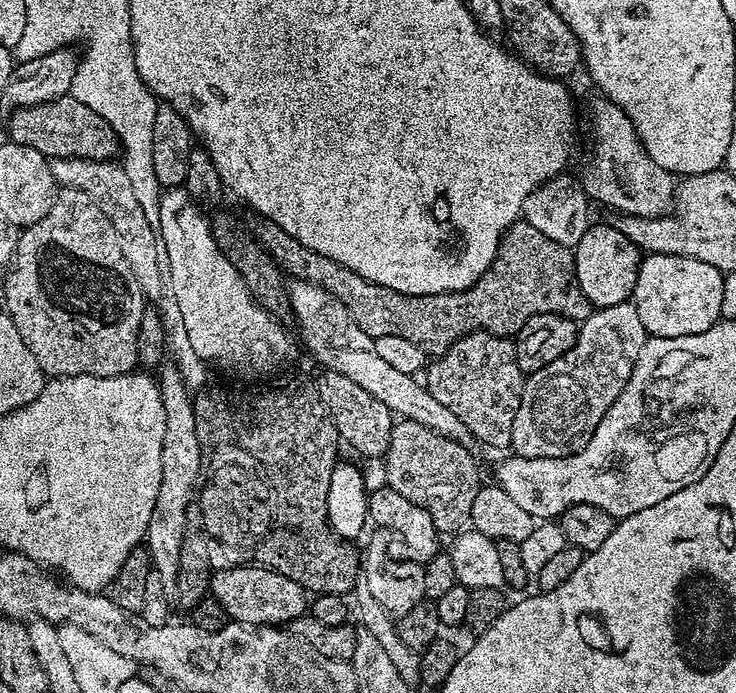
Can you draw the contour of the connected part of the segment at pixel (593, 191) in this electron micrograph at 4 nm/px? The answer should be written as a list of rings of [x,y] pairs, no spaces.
[[[599,94],[593,96],[594,98],[589,102],[588,108],[592,111],[592,152],[596,156],[589,158],[589,168],[585,170],[584,176],[582,175],[584,192],[588,195],[589,201],[596,203],[597,200],[598,203],[613,208],[616,214],[641,216],[646,220],[663,217],[667,213],[664,211],[667,208],[669,211],[674,200],[673,173],[668,172],[662,166],[658,166],[658,162],[654,162],[654,158],[650,158],[650,154],[646,154],[642,142],[636,137],[635,126],[632,125],[628,115],[620,107],[604,96]]]

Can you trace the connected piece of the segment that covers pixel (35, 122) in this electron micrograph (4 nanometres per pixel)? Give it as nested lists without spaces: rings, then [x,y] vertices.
[[[75,94],[54,98],[38,106],[17,108],[7,117],[7,120],[7,139],[11,143],[30,146],[30,150],[38,150],[52,160],[74,158],[75,160],[115,161],[122,152],[122,145],[115,130],[100,114],[94,114],[90,106],[78,102]]]

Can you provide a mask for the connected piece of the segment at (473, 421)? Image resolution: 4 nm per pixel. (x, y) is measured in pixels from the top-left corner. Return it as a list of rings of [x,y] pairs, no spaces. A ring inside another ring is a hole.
[[[471,332],[469,336],[458,338],[450,350],[435,357],[426,368],[426,386],[446,410],[454,410],[466,426],[469,435],[481,440],[488,448],[511,449],[514,414],[518,414],[520,399],[524,393],[526,374],[518,366],[515,343],[509,337],[495,336],[493,332]]]

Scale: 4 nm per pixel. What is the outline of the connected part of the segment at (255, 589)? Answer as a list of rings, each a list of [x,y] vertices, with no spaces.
[[[241,566],[221,568],[213,571],[210,594],[222,602],[229,621],[237,624],[263,624],[265,626],[286,626],[294,618],[305,615],[310,608],[310,596],[303,586],[278,574],[272,568]]]

